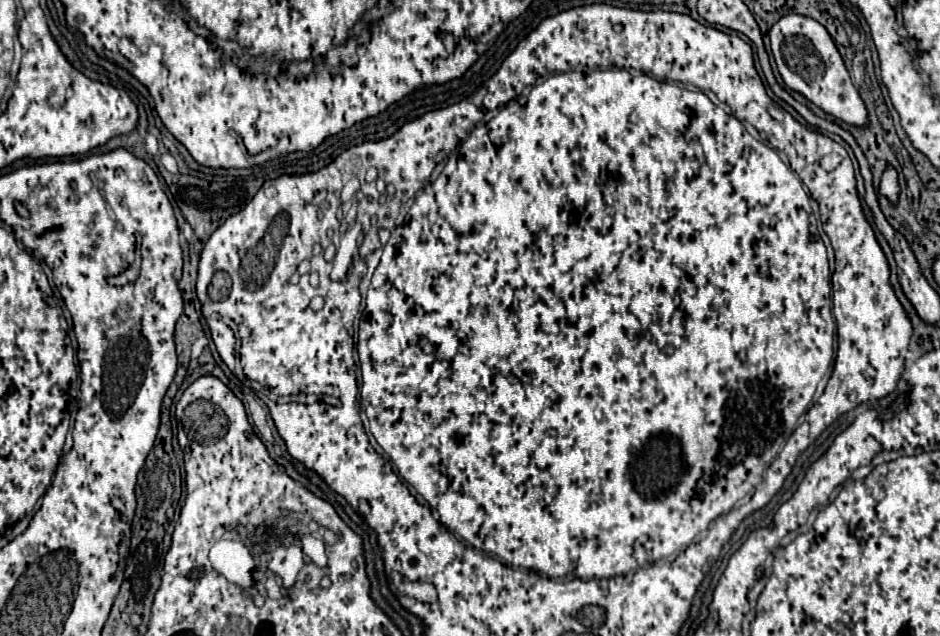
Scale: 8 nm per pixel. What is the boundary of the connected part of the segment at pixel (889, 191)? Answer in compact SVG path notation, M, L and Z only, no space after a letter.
M887 164L885 166L885 170L883 170L883 174L881 174L881 184L879 184L879 194L883 196L883 198L887 198L891 204L897 204L897 200L899 200L899 180L897 180L897 170L891 166L891 164Z

